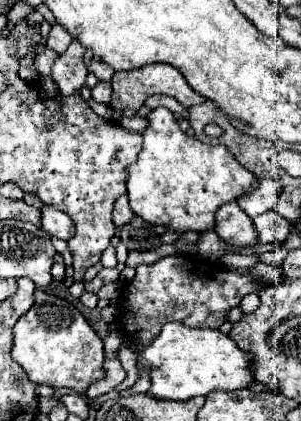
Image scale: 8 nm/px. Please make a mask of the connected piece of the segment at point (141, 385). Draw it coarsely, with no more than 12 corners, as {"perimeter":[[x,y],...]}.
{"perimeter":[[145,369],[139,373],[131,389],[121,391],[119,395],[135,395],[135,393],[147,393],[149,383],[149,371]]}

